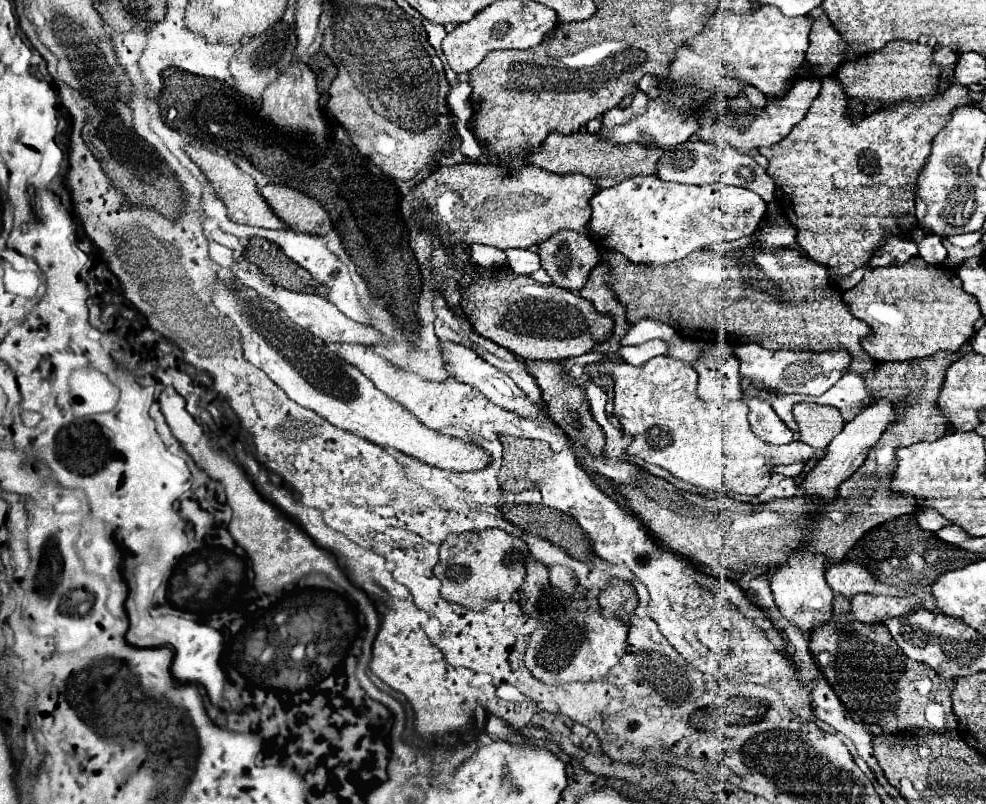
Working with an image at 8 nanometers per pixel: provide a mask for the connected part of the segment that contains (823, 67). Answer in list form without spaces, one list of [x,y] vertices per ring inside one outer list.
[[[814,8],[810,16],[814,18],[814,26],[810,32],[810,48],[806,54],[808,60],[816,66],[820,76],[830,76],[836,72],[836,68],[842,62],[842,54],[846,52],[846,42],[832,28],[822,8]]]

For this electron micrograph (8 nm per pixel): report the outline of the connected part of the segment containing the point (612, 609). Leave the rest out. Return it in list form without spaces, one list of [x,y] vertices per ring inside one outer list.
[[[612,578],[608,582],[608,586],[600,592],[598,602],[600,602],[600,608],[604,610],[604,614],[614,614],[628,624],[632,612],[638,606],[638,596],[630,582]]]

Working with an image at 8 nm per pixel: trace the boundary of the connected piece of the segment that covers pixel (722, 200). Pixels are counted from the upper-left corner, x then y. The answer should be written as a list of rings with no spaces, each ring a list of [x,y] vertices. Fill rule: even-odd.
[[[634,176],[618,186],[600,190],[592,202],[592,240],[602,248],[614,248],[616,252],[628,256],[632,262],[642,264],[668,264],[682,260],[694,250],[708,248],[718,240],[738,240],[742,236],[752,236],[758,228],[758,196],[740,186],[712,184],[712,186],[682,186],[676,182],[664,182],[658,176]]]

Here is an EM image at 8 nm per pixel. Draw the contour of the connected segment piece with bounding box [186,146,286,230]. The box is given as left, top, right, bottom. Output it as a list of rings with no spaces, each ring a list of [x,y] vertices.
[[[188,146],[186,148],[188,156],[202,168],[202,172],[208,176],[208,180],[214,184],[218,198],[228,206],[228,216],[238,222],[238,224],[248,224],[248,226],[262,226],[262,228],[272,228],[272,230],[286,230],[286,224],[274,216],[272,208],[266,204],[262,194],[258,194],[258,186],[252,176],[244,174],[232,160],[226,156],[220,156],[212,152],[206,146]]]

